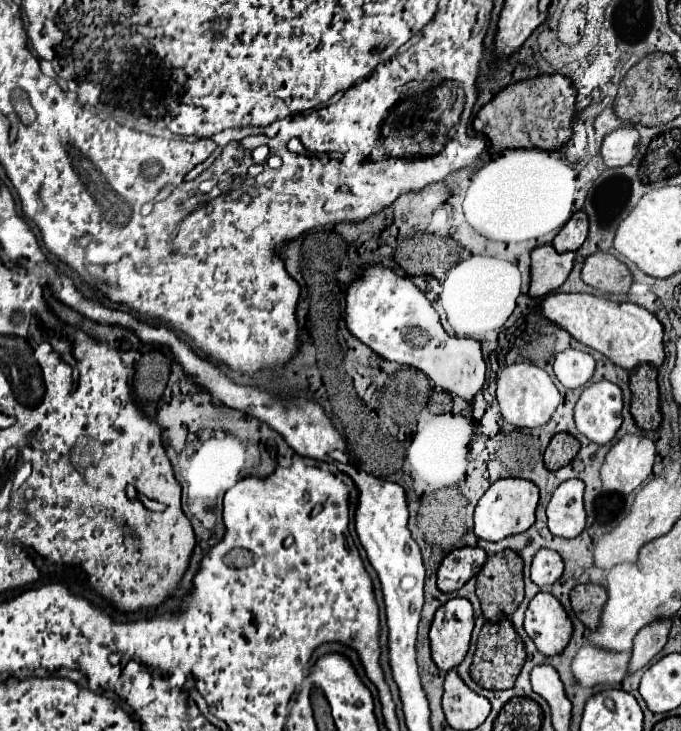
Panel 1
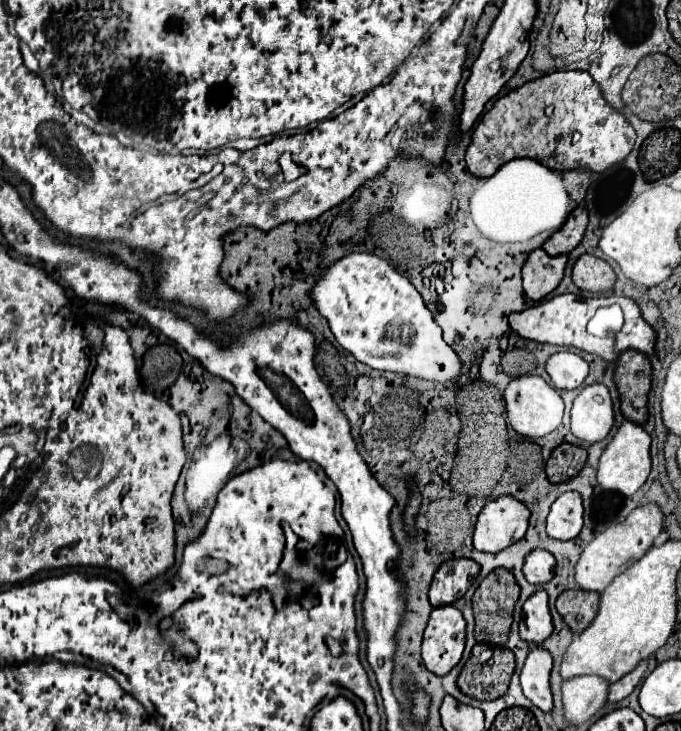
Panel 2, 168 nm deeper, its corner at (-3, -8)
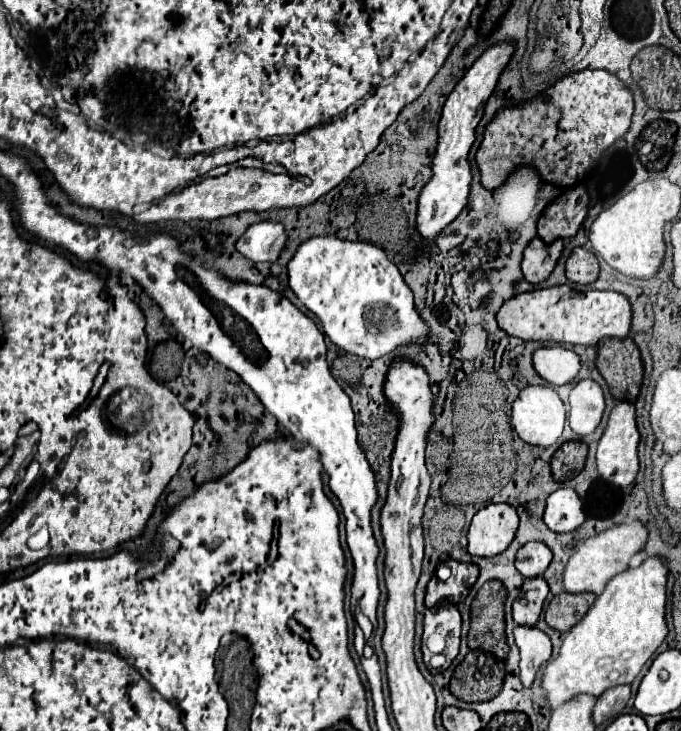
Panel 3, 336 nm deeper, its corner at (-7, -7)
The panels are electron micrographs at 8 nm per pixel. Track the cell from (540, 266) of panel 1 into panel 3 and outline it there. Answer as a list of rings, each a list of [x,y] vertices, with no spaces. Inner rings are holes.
[[[533,238],[527,248],[523,250],[523,276],[531,282],[531,284],[539,284],[543,282],[555,268],[559,256],[563,250],[563,240],[557,238],[555,242],[547,244],[541,238]]]

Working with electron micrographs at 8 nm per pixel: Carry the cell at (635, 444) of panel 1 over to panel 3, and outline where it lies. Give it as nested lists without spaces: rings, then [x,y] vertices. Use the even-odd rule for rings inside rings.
[[[621,400],[613,406],[607,426],[603,430],[603,436],[599,440],[597,446],[597,470],[599,474],[615,484],[615,486],[629,486],[633,484],[637,470],[639,470],[639,458],[637,458],[637,444],[639,444],[639,432],[637,432],[637,424],[635,424],[635,406],[627,400]]]

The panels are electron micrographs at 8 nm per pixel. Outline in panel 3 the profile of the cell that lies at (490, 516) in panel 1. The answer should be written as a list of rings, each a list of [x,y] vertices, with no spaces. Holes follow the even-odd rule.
[[[489,504],[481,508],[469,526],[467,532],[467,552],[471,556],[491,558],[501,554],[509,542],[515,538],[519,518],[513,506],[509,504]]]

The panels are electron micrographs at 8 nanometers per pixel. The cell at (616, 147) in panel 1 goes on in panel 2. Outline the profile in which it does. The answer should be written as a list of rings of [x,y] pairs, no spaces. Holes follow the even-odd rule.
[[[555,71],[499,97],[471,133],[465,161],[475,177],[489,177],[503,163],[517,157],[531,157],[557,171],[589,167],[595,173],[603,173],[625,161],[635,137],[625,117],[605,103],[599,85],[589,73]]]

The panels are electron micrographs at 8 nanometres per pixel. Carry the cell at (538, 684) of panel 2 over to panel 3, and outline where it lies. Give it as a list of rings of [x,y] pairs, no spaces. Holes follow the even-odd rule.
[[[515,626],[513,634],[521,652],[521,682],[525,688],[529,688],[539,666],[551,656],[551,640],[537,626]]]

